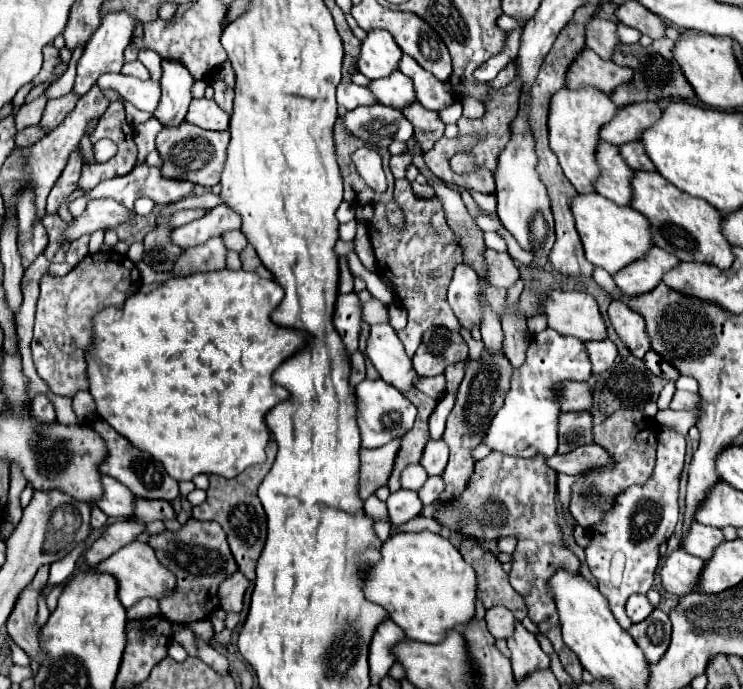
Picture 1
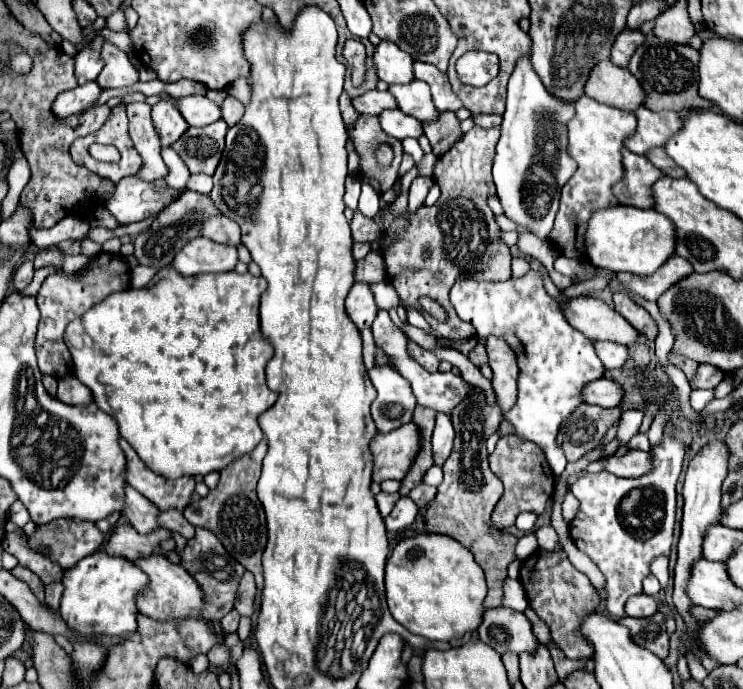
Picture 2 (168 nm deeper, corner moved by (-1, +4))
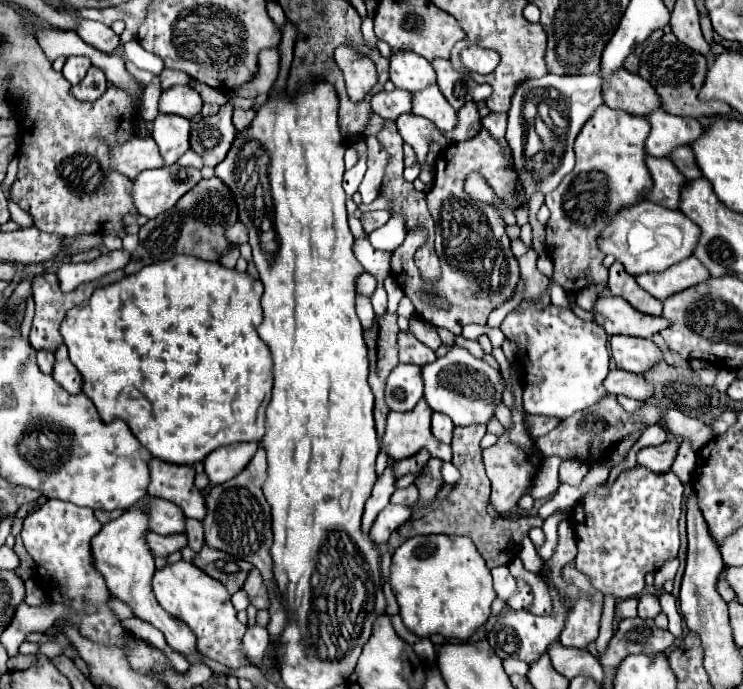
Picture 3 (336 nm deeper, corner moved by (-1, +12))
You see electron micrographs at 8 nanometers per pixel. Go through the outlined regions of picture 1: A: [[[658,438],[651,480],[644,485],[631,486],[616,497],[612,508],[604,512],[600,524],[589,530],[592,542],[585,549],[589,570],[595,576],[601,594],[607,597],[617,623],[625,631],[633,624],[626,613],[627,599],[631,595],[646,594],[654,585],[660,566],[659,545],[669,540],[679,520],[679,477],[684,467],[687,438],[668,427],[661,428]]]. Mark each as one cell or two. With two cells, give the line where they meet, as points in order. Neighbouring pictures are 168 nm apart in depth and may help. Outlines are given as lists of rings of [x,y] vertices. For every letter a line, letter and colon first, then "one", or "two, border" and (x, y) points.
A: one

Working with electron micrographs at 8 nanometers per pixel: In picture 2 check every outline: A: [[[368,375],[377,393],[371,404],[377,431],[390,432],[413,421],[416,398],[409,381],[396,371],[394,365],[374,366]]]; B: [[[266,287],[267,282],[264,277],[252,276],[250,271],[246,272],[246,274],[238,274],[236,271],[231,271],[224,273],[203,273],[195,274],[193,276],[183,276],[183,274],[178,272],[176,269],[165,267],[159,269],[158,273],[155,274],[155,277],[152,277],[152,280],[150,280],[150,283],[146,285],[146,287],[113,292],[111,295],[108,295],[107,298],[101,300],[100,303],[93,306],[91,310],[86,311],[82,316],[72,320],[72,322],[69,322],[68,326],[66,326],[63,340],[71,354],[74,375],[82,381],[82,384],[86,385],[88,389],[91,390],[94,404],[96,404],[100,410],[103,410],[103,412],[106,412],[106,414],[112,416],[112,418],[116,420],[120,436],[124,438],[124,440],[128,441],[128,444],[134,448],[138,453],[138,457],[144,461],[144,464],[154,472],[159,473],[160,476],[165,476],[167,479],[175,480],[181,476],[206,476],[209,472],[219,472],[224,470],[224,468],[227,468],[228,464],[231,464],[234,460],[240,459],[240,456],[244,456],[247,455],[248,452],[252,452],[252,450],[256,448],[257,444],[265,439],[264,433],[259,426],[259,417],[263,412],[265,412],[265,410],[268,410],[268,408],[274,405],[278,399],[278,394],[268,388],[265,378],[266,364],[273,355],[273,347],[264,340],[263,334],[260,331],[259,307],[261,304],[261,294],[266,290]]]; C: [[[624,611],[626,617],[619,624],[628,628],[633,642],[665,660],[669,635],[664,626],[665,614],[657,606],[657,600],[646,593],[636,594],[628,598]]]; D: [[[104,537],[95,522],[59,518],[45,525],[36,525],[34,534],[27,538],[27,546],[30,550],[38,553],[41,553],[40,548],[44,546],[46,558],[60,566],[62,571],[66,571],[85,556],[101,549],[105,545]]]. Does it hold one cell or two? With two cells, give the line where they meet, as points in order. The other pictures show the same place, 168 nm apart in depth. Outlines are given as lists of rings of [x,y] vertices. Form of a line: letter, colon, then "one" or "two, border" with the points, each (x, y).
A: one
B: one
C: two, border (660, 610), (648, 617), (626, 616)
D: one

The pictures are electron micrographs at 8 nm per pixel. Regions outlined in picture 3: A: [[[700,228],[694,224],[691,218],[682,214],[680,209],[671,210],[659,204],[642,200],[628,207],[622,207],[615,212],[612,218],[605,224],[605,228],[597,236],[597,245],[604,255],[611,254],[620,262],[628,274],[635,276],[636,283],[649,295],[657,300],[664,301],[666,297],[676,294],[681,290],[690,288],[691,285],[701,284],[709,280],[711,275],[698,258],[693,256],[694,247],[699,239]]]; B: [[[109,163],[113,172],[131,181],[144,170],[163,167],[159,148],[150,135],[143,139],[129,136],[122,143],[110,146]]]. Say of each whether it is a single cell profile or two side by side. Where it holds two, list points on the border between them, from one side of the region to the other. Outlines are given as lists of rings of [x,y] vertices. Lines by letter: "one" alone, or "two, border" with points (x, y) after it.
A: two, border (692, 255), (684, 257), (661, 271), (640, 273), (635, 277)
B: one

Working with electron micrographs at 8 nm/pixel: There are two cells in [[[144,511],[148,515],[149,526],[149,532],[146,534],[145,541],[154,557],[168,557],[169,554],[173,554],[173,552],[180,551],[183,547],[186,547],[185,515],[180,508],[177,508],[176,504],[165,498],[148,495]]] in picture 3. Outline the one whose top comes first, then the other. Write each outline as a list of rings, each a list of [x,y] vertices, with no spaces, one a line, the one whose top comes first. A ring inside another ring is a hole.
[[[148,495],[144,511],[148,515],[149,531],[161,535],[185,533],[185,515],[173,502]]]
[[[149,531],[146,534],[145,541],[154,557],[168,557],[169,554],[173,554],[173,552],[178,550],[180,551],[187,545],[185,533],[161,535]]]

